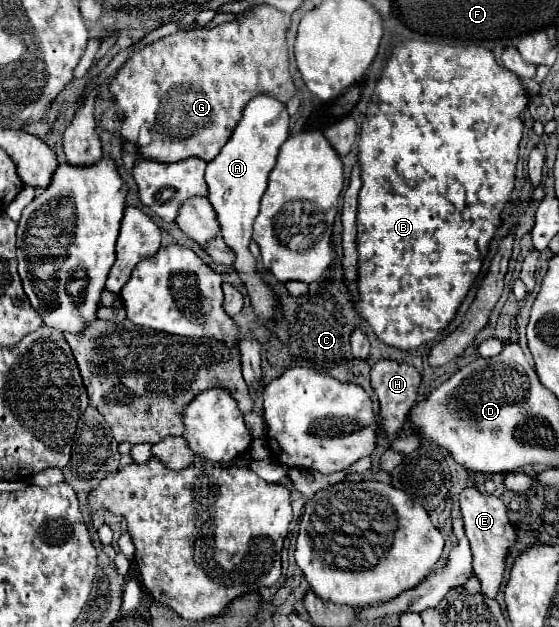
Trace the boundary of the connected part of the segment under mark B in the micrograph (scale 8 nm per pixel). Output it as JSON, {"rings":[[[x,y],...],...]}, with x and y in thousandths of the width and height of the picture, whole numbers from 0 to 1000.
{"rings":[[[719,64],[705,73],[701,89],[673,134],[669,153],[658,163],[655,188],[644,204],[644,230],[640,230],[648,300],[640,306],[640,341],[637,341],[637,360],[640,360],[637,389],[644,405],[640,411],[644,482],[637,485],[637,498],[687,549],[716,558],[741,558],[762,545],[773,545],[805,517],[805,510],[812,510],[826,478],[834,475],[841,456],[859,437],[862,415],[873,405],[873,389],[894,360],[894,338],[919,300],[927,230],[934,223],[934,204],[937,204],[930,185],[941,166],[945,166],[941,137],[930,131],[930,124],[919,115],[891,102],[884,86],[866,73],[791,73],[755,64]]]}

